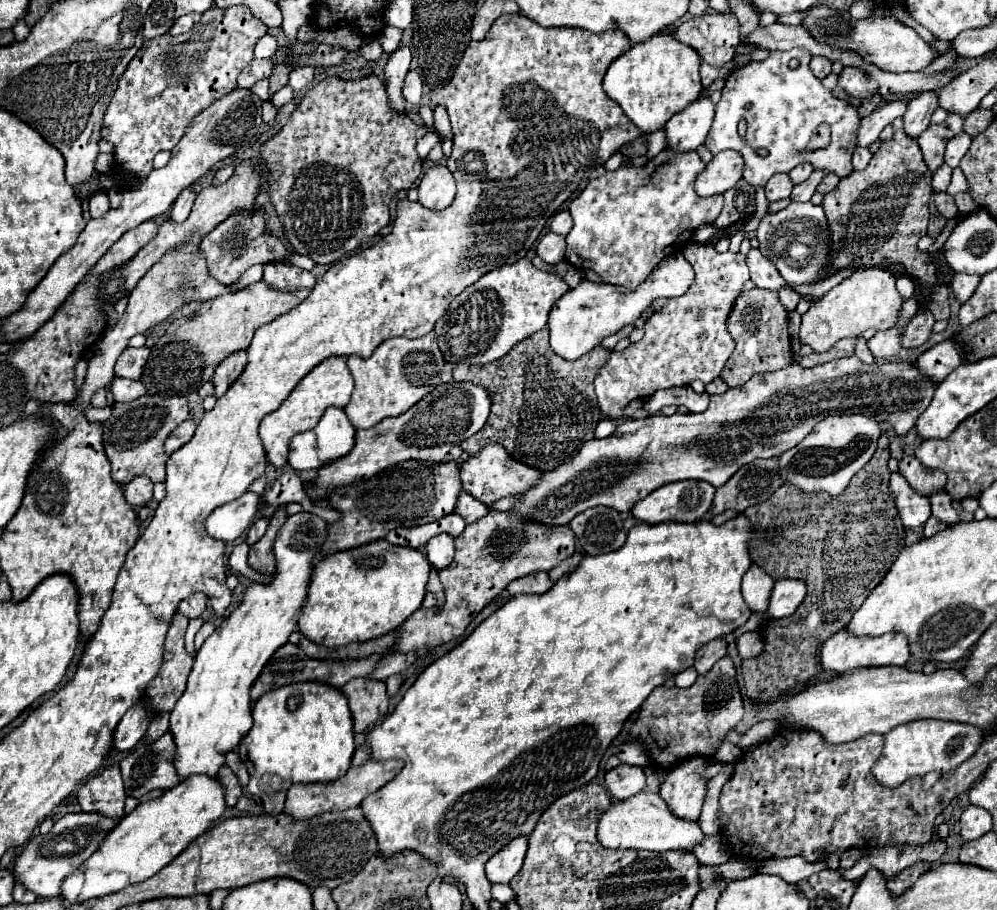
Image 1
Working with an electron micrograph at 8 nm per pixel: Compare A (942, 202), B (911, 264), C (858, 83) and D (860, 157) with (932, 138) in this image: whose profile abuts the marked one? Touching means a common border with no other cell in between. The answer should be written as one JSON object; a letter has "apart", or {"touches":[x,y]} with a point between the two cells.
{"A":"apart","B":{"touches":[922,156]},"C":"apart","D":"apart"}

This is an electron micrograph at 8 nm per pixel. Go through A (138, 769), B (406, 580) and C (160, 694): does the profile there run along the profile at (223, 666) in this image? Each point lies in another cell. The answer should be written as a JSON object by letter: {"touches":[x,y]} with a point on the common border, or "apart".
{"A":{"touches":[176,755]},"B":{"touches":[308,590]},"C":{"touches":[185,687]}}

